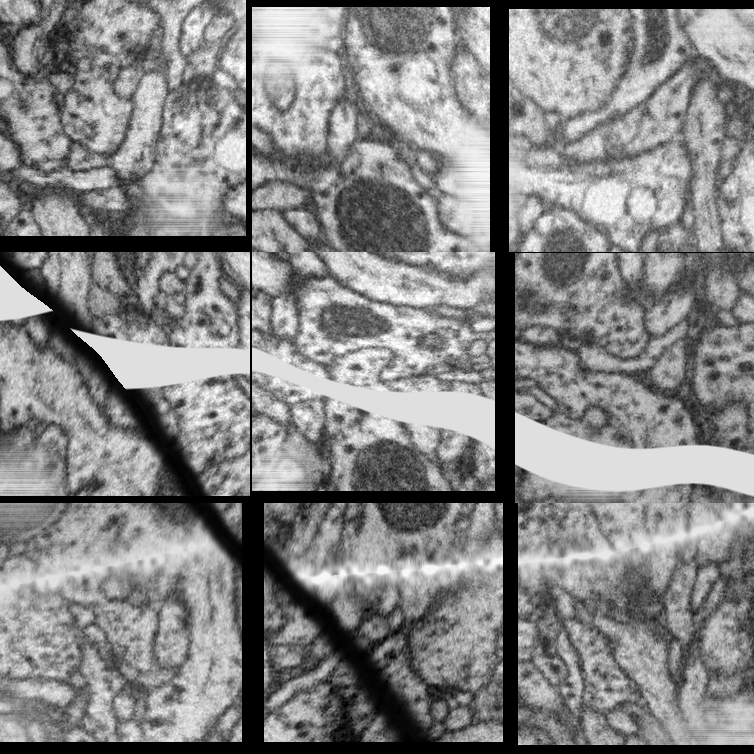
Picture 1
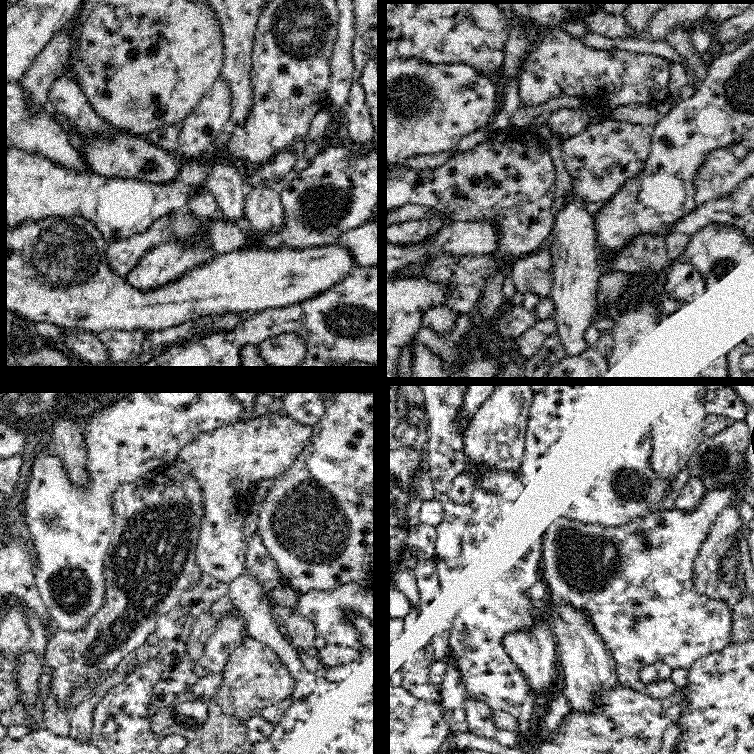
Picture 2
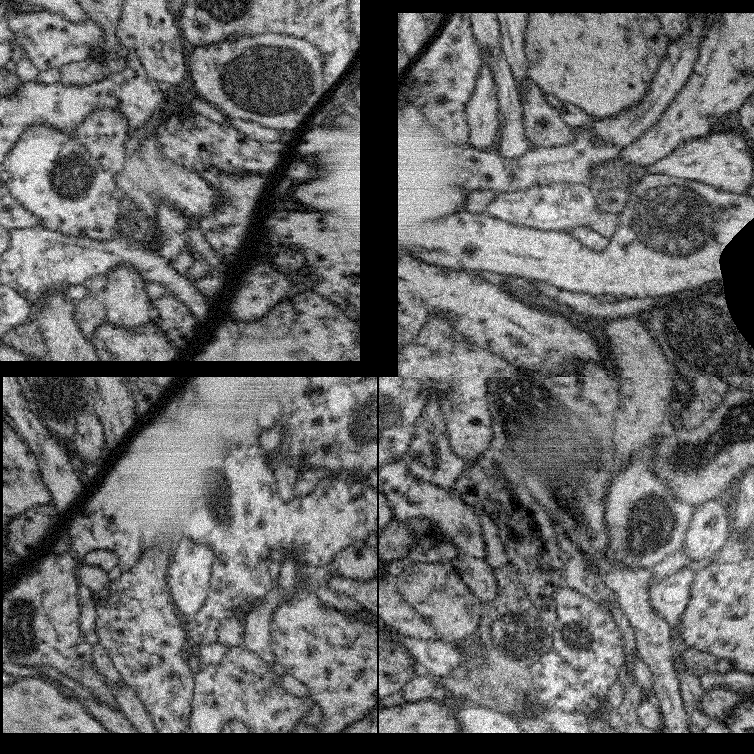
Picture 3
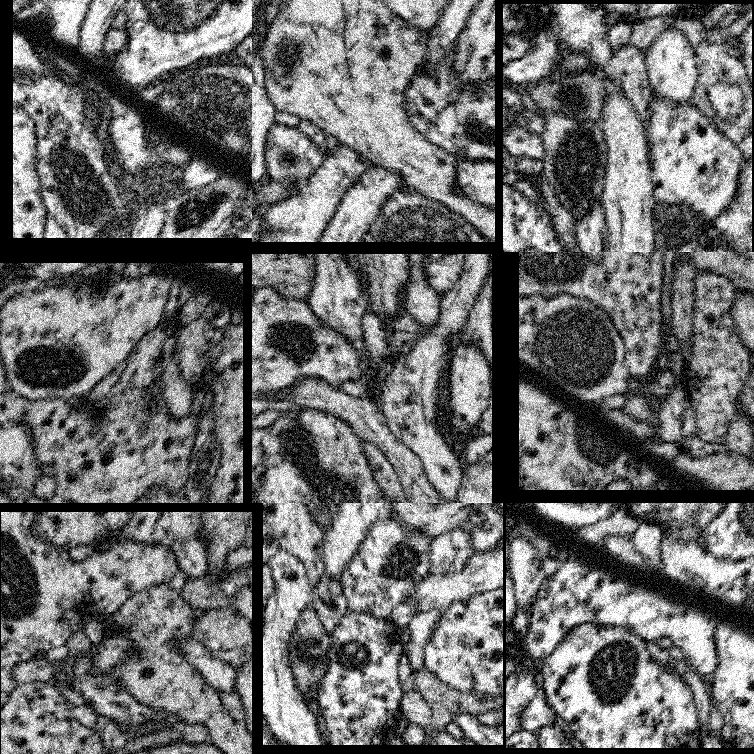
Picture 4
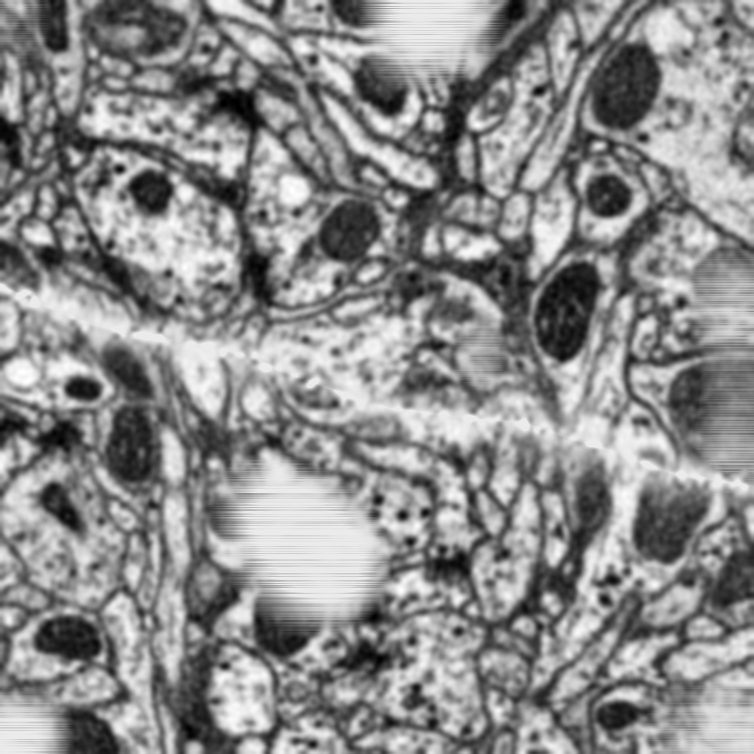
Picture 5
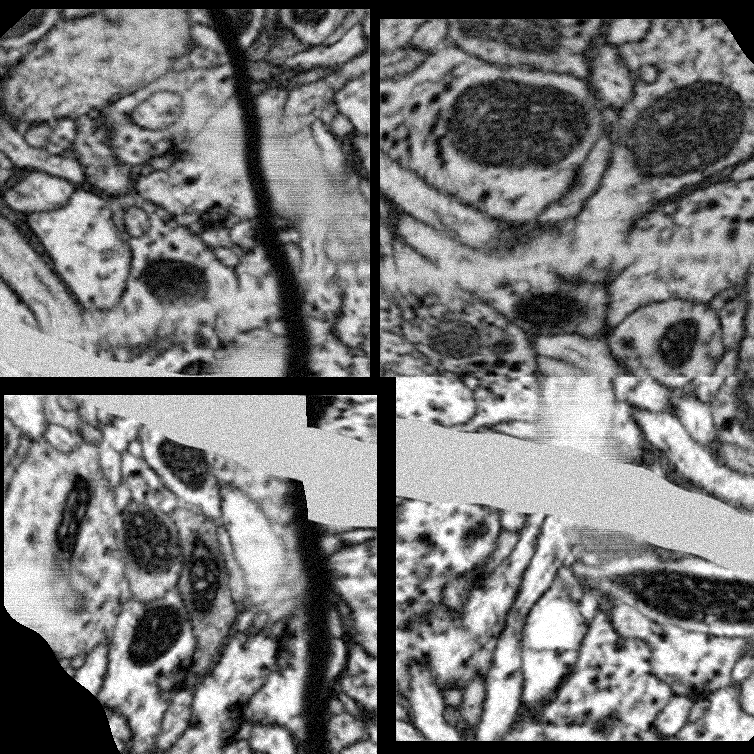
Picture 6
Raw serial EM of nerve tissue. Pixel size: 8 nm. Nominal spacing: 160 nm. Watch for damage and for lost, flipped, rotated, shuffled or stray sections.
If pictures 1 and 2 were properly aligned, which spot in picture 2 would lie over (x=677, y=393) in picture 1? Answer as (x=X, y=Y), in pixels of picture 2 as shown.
(x=42, y=431)

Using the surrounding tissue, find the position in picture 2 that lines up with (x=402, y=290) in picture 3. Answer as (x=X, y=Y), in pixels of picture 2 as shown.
(x=319, y=323)

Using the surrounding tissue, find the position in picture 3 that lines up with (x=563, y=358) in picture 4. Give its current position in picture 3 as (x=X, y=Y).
(x=251, y=90)

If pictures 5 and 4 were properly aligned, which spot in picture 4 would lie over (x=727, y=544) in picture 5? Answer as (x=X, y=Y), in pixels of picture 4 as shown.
(x=219, y=181)

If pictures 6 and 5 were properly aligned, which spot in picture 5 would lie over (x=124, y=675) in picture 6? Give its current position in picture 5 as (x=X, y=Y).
(x=48, y=384)

